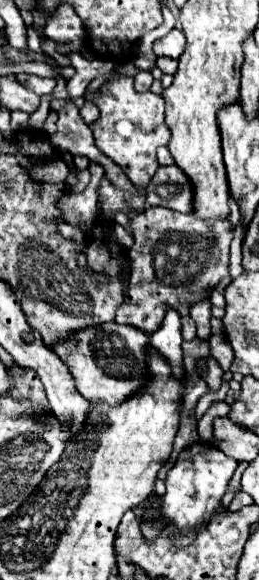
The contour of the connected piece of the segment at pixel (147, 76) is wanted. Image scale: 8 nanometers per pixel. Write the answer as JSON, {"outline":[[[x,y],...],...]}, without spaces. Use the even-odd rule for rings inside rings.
{"outline":[[[139,72],[134,77],[134,88],[137,92],[149,91],[154,81],[150,72]]]}

